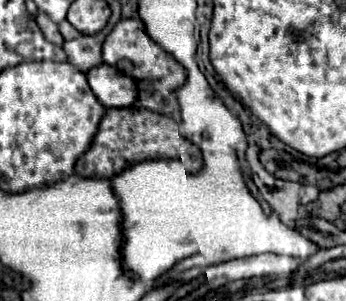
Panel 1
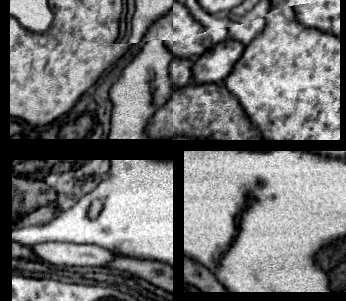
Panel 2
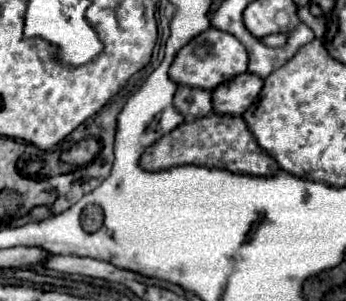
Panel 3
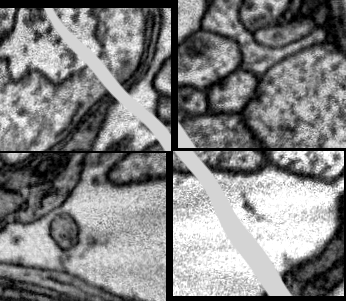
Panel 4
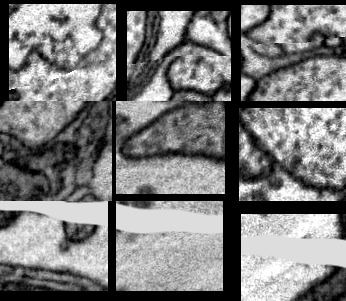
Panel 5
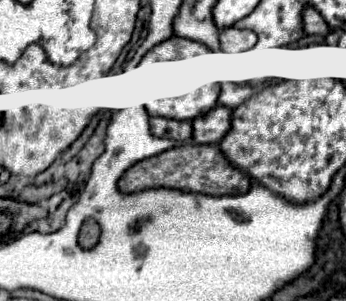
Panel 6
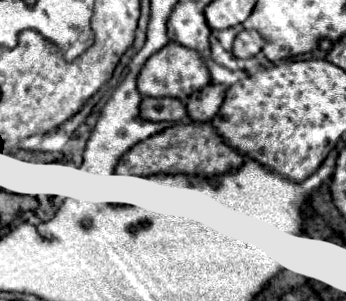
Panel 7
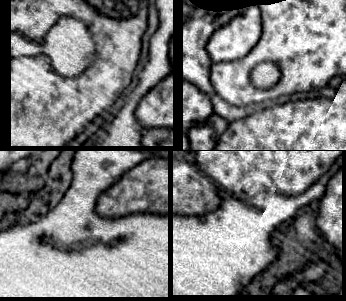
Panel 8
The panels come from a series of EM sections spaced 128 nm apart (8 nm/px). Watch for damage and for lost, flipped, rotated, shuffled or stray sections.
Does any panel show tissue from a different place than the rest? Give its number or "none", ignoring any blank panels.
none

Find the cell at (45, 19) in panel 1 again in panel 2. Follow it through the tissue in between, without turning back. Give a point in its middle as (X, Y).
(304, 88)

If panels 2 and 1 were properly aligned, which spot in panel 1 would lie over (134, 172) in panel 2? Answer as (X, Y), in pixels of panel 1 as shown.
(227, 188)

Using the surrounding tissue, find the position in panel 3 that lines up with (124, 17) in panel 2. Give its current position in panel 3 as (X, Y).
(157, 38)

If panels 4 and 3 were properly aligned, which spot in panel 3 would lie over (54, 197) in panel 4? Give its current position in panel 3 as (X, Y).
(85, 185)

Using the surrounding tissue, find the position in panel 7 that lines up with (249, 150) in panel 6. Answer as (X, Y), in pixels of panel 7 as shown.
(250, 125)

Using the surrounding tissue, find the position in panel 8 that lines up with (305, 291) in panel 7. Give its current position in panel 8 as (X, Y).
(304, 282)

